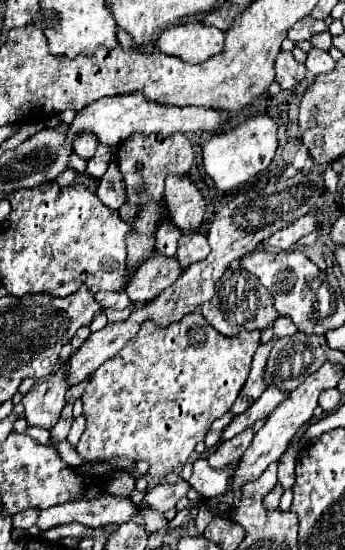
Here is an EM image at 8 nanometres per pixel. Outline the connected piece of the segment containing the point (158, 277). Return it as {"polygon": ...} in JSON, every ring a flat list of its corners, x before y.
{"polygon":[[155,257,139,267,133,275,131,283,125,287,125,293,131,303,149,303,153,301,165,287,175,283,181,275,181,267,175,257]]}

